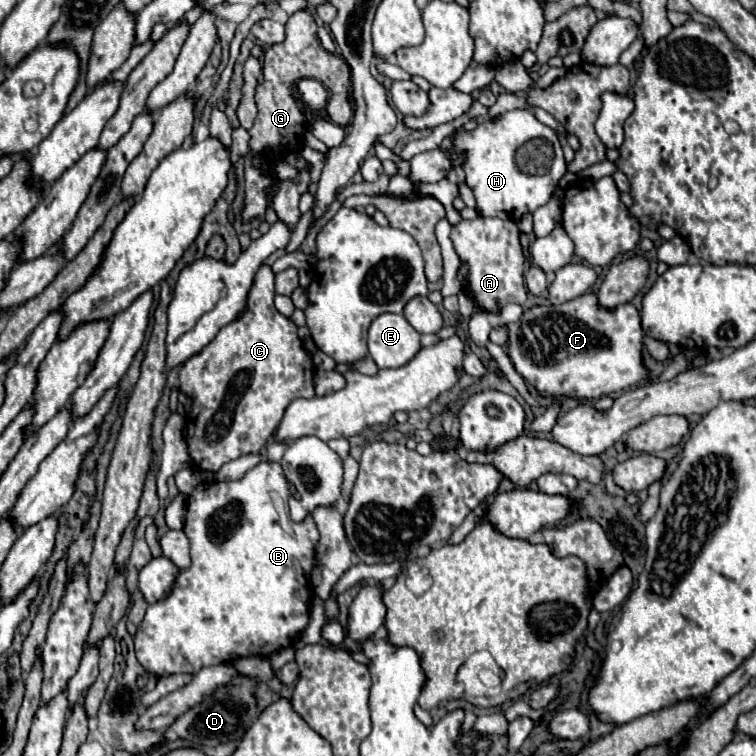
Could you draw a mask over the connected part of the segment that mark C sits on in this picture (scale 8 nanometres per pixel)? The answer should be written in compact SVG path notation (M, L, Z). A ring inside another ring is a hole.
M262 264L254 276L244 314L236 322L224 326L198 356L190 358L180 368L180 392L188 394L192 400L192 408L186 416L186 444L194 466L202 472L216 472L234 458L252 452L258 454L272 438L288 404L296 398L314 396L312 374L314 364L300 342L296 324L274 308L274 272L268 264Z

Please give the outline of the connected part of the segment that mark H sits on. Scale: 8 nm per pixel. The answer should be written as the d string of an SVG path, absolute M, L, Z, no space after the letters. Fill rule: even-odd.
M512 110L496 116L496 120L488 120L478 124L474 130L468 132L458 132L452 142L454 150L464 156L462 170L466 172L466 184L474 192L476 198L476 212L480 216L498 216L506 220L518 222L522 214L534 212L536 208L544 206L552 192L558 186L558 180L566 174L566 162L564 154L558 142L558 136L552 128L546 124L538 122L528 110ZM534 138L544 138L552 144L554 148L554 160L552 166L548 168L546 174L534 176L526 174L516 166L516 150Z

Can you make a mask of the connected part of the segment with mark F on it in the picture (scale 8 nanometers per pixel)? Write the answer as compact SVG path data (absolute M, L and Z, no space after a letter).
M586 292L560 306L552 306L552 304L530 306L522 312L518 322L506 324L506 330L508 330L506 354L514 370L528 384L532 384L542 398L550 398L550 400L578 398L582 402L592 402L612 392L636 388L636 384L640 384L646 378L646 370L642 366L644 330L640 324L640 312L632 302L614 308L604 308L598 304L596 292Z

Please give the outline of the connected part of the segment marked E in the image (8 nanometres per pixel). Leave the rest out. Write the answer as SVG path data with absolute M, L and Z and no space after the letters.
M380 314L368 328L368 350L378 368L398 368L420 350L420 334L402 314Z

